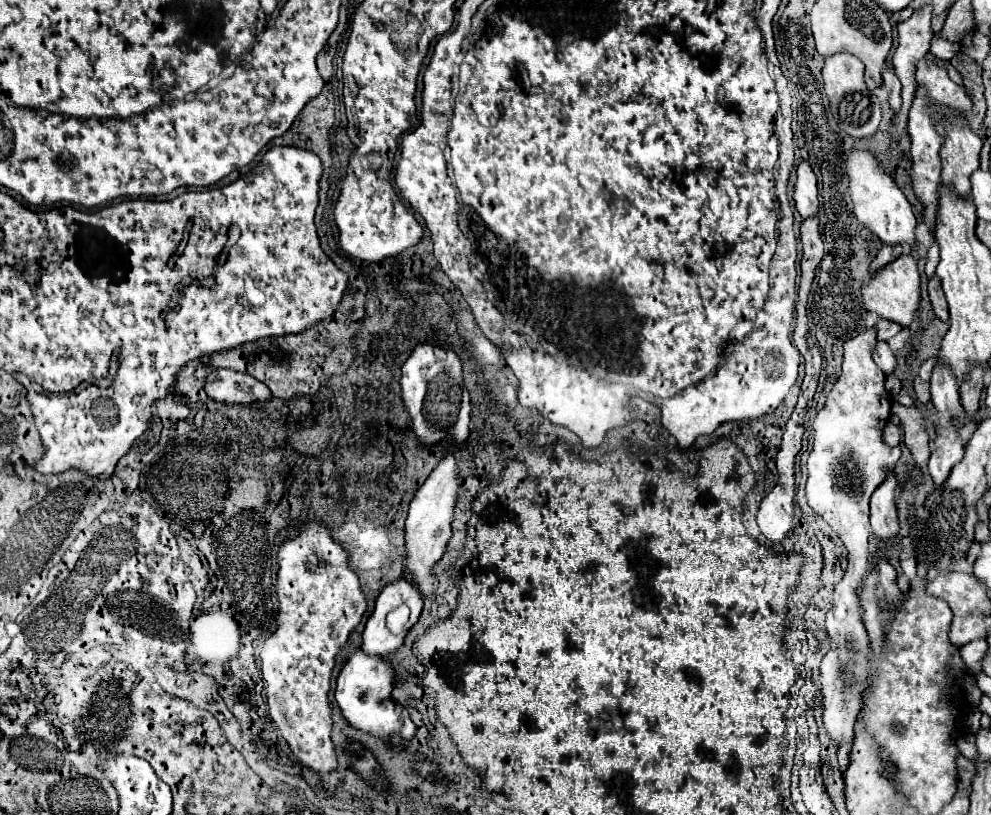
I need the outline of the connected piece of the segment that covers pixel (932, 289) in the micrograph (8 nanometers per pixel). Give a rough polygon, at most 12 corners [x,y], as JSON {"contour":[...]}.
{"contour":[[938,275],[930,277],[928,293],[936,317],[948,321],[948,303]]}

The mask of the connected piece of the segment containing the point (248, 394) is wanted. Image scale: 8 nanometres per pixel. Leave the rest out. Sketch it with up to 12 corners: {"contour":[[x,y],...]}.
{"contour":[[234,369],[208,373],[204,391],[222,403],[272,397],[262,381]]}

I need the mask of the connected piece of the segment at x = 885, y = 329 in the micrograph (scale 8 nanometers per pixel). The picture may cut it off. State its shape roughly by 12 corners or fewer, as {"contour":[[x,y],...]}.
{"contour":[[878,319],[878,339],[888,341],[902,329],[898,323]]}

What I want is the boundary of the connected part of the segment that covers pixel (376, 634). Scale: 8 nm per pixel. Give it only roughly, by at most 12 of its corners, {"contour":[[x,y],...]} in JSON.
{"contour":[[402,583],[384,587],[362,633],[366,655],[388,659],[422,613]]}

